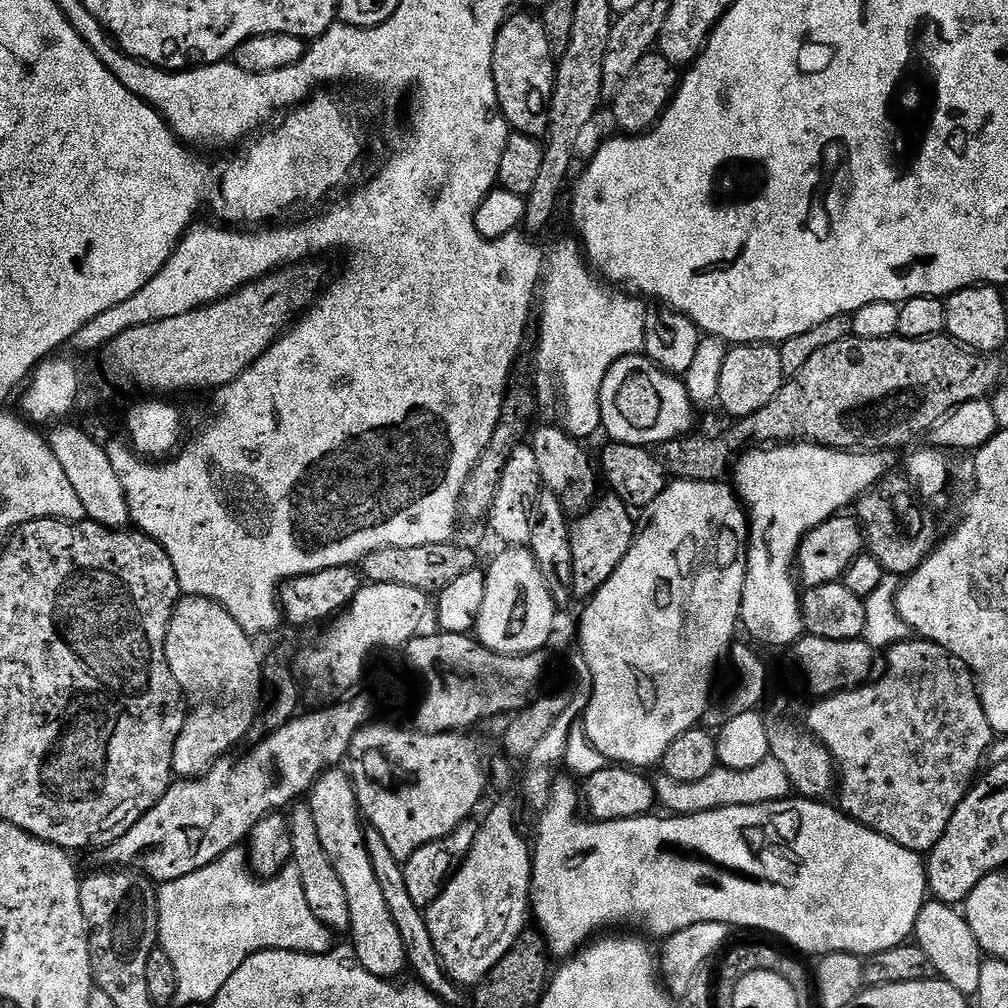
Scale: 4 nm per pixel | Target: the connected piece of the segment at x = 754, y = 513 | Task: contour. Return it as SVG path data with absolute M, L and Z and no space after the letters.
M811 442L756 447L745 451L734 464L735 493L750 521L740 624L757 645L772 643L776 648L784 648L787 644L795 645L805 635L800 609L802 592L794 575L796 555L804 535L814 530L814 526L822 526L822 522L843 513L847 504L855 505L864 493L889 475L890 469L884 457L887 455L880 450L861 454Z

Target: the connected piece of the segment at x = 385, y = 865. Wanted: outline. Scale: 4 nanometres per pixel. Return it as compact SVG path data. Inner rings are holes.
M371 826L365 827L364 837L366 846L370 850L370 862L374 862L374 874L378 874L378 883L381 884L382 894L386 897L386 906L390 906L390 914L394 918L394 926L398 926L398 934L402 934L410 972L416 975L413 977L428 991L433 992L439 1000L444 1001L445 1005L452 1006L458 1003L460 992L462 992L461 985L451 980L434 950L434 942L430 938L430 930L426 926L424 912L418 906L414 906L414 901L411 900L410 893L406 890L403 863L398 858L394 858L394 854L390 854L390 849L382 839L382 834L378 834L378 830Z

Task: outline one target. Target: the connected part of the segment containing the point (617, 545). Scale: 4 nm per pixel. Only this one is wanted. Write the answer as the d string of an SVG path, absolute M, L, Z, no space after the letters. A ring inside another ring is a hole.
M601 495L587 510L581 511L571 525L572 530L572 594L591 598L602 587L606 578L618 570L618 562L626 557L636 537L637 521L632 521L633 509L617 496ZM577 518L577 520L576 520Z

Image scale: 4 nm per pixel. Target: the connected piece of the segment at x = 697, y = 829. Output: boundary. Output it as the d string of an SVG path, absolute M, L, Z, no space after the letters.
M553 779L548 794L548 805L545 806L544 813L536 824L536 844L534 840L532 854L530 912L534 917L534 924L536 920L535 927L542 933L544 941L548 944L549 953L553 957L571 957L585 947L601 930L611 929L608 928L611 924L641 924L649 932L647 933L649 937L667 938L686 926L698 926L698 922L736 920L740 928L757 928L760 932L773 932L774 935L789 940L797 948L795 949L797 953L813 952L813 957L819 958L827 956L829 952L849 952L866 958L870 954L878 954L878 950L890 950L890 946L905 943L915 933L916 919L926 903L928 877L921 853L911 852L898 846L898 842L862 826L857 820L841 812L839 807L832 805L831 808L830 805L824 804L828 802L821 802L816 798L789 798L746 806L726 806L689 816L649 814L625 820L591 820L583 815L580 817L576 813L578 810L581 811L582 796L578 791L578 784L574 781Z

